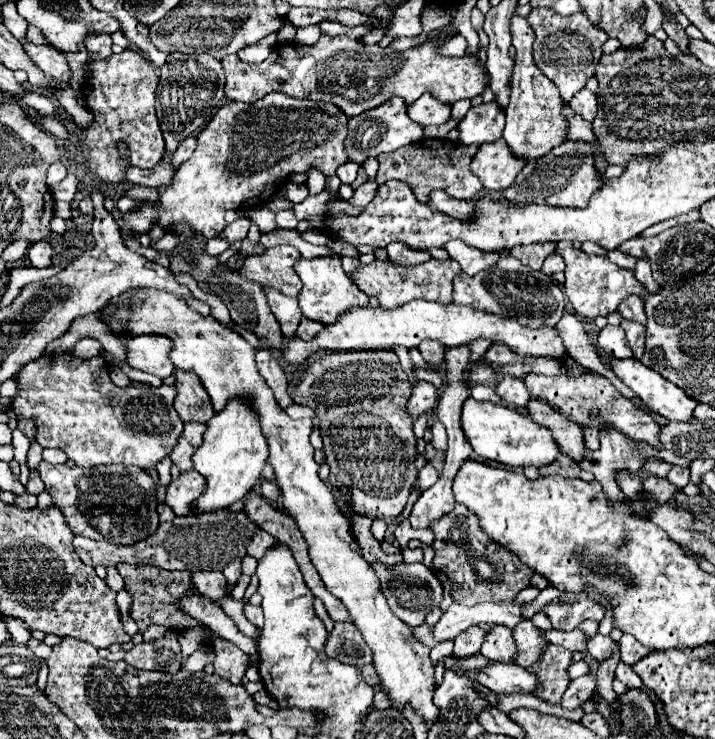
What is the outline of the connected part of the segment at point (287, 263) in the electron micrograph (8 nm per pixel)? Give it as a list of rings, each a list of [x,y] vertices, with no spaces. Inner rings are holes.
[[[275,246],[259,256],[247,256],[241,274],[251,282],[259,282],[263,288],[275,288],[285,296],[299,296],[301,278],[293,270],[297,260],[301,260],[297,248]]]

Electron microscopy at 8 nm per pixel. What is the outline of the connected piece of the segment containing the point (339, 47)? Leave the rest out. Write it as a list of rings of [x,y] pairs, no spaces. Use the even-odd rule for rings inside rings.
[[[321,36],[317,44],[303,46],[297,42],[275,46],[267,60],[247,64],[235,54],[223,58],[225,70],[225,98],[239,102],[257,102],[269,92],[283,92],[291,98],[309,98],[331,102],[347,116],[357,116],[371,110],[393,96],[413,104],[423,92],[433,94],[439,102],[453,104],[461,98],[473,98],[483,92],[485,72],[477,58],[449,58],[437,54],[441,42],[429,42],[405,52],[391,52],[387,48],[363,46],[347,36]]]

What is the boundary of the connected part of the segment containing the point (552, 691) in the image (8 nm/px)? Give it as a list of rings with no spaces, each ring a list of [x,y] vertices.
[[[549,646],[549,652],[545,652],[545,656],[541,656],[541,660],[533,664],[533,668],[529,670],[537,674],[541,680],[541,688],[537,688],[535,694],[547,702],[559,704],[571,680],[567,674],[569,664],[571,664],[571,652],[567,648]]]

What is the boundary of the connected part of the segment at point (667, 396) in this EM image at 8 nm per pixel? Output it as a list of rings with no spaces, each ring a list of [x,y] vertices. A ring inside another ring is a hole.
[[[611,360],[613,372],[647,404],[649,410],[665,416],[667,420],[691,420],[699,404],[687,396],[679,386],[665,380],[639,360]]]

